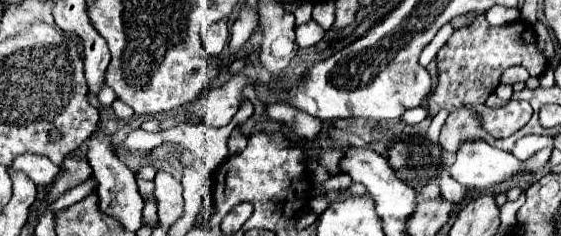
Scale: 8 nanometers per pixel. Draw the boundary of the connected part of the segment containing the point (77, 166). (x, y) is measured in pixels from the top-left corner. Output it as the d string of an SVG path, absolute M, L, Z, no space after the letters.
M68 157L68 159L64 161L64 167L66 167L66 175L64 175L60 181L56 181L56 185L52 187L52 191L50 191L50 201L54 201L54 199L56 199L58 195L62 195L66 189L80 185L80 183L82 183L84 179L88 179L90 173L92 173L92 167L88 165L88 161L82 161L80 157L76 157L76 159Z

